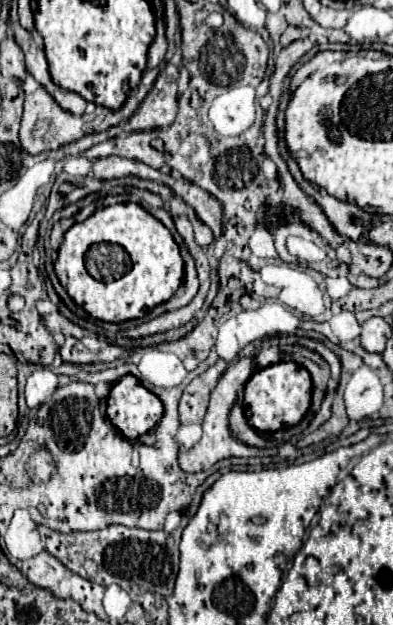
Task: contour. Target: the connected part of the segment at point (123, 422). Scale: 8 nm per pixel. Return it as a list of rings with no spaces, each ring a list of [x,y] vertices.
[[[126,375],[112,385],[106,413],[124,437],[138,439],[158,425],[164,407],[162,401],[140,383],[140,379]]]

